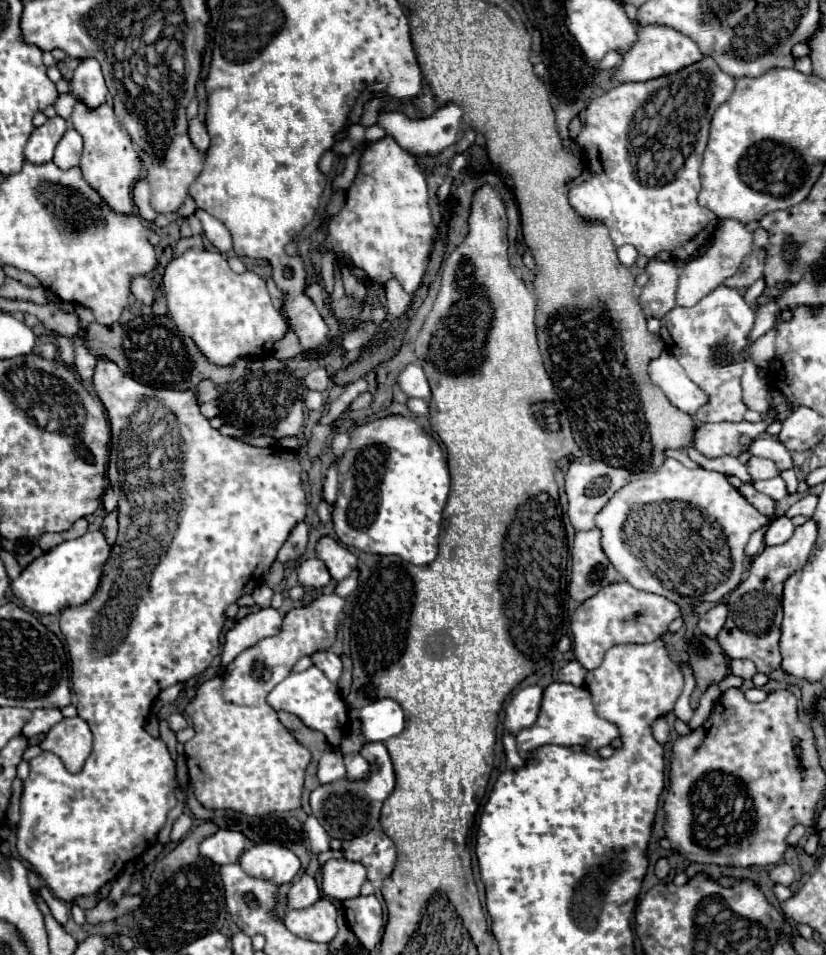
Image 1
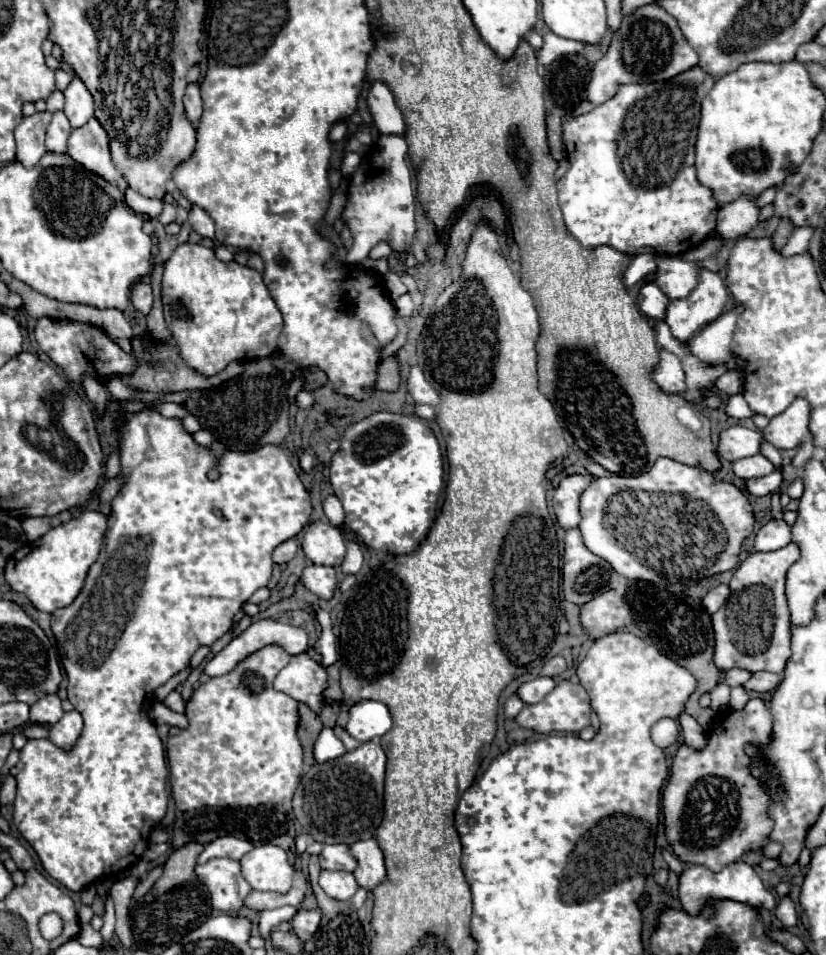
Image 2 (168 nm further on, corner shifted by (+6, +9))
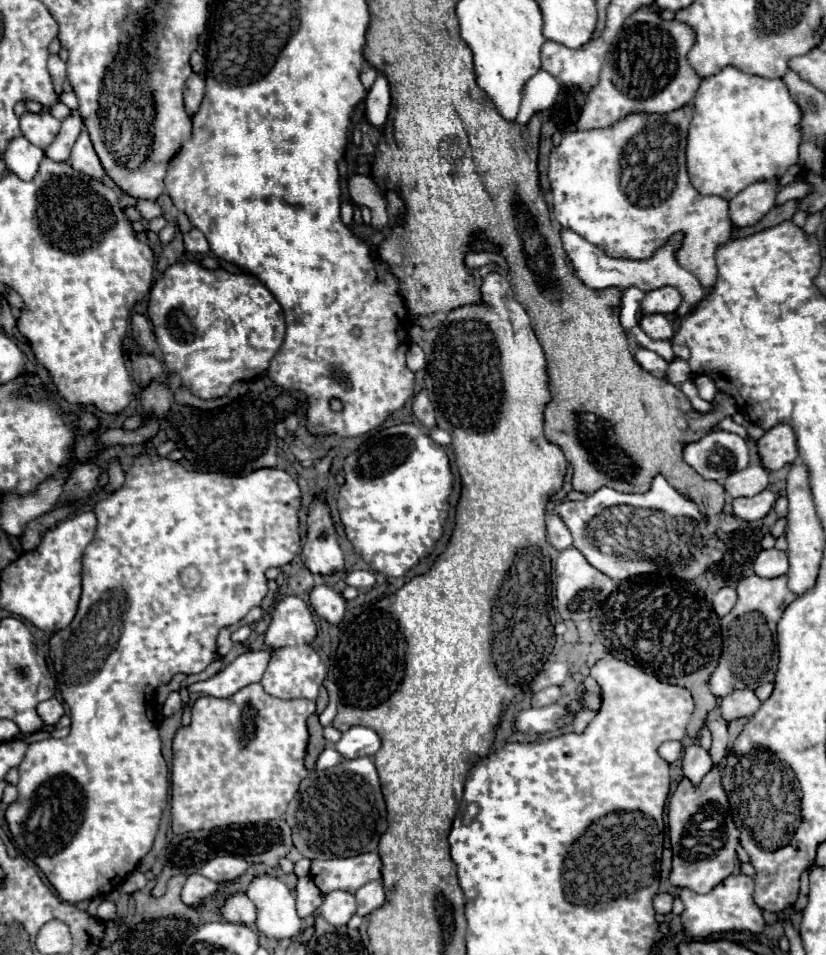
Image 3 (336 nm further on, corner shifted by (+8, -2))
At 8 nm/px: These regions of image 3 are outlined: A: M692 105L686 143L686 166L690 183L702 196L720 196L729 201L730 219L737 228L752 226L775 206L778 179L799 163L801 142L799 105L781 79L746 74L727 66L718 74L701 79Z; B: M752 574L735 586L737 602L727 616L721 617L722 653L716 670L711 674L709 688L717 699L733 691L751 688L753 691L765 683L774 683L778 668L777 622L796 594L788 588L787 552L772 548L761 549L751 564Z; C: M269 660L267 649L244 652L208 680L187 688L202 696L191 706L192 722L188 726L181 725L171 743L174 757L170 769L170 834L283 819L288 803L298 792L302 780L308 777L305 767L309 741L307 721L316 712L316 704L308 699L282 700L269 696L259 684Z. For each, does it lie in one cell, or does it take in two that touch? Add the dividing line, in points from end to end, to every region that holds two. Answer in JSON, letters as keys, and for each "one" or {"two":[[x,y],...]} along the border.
{"A":{"two":[[777,179],[760,179],[750,183],[729,201]]},"B":{"two":[[752,574],[767,578],[786,575]]},"C":{"two":[[258,683],[241,687],[225,698],[202,695]]}}

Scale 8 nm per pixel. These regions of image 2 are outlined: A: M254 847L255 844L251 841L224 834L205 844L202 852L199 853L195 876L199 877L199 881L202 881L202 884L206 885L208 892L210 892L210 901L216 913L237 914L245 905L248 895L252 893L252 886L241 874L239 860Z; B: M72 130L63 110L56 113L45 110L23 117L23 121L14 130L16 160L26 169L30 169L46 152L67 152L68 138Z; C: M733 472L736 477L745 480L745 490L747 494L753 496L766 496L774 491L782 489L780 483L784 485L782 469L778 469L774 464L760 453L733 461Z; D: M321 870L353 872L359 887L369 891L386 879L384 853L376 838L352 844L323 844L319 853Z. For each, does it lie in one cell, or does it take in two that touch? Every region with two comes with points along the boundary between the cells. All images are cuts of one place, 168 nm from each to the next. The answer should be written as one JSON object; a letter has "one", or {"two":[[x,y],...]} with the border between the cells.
{"A":{"two":[[238,860],[229,857],[213,857],[197,864]]},"B":{"two":[[53,113],[44,135],[44,146],[47,151]]},"C":{"two":[[777,469],[763,476],[751,477],[745,480]]},"D":{"two":[[348,845],[349,852],[356,863],[353,872]]}}

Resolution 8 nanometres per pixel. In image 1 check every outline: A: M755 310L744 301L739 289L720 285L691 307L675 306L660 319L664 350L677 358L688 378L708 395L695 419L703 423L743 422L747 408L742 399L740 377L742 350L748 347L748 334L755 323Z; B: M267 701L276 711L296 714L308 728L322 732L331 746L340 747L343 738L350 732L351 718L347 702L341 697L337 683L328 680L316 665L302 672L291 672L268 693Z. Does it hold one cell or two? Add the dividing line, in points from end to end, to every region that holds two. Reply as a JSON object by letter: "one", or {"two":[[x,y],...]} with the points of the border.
{"A":"one","B":"one"}

